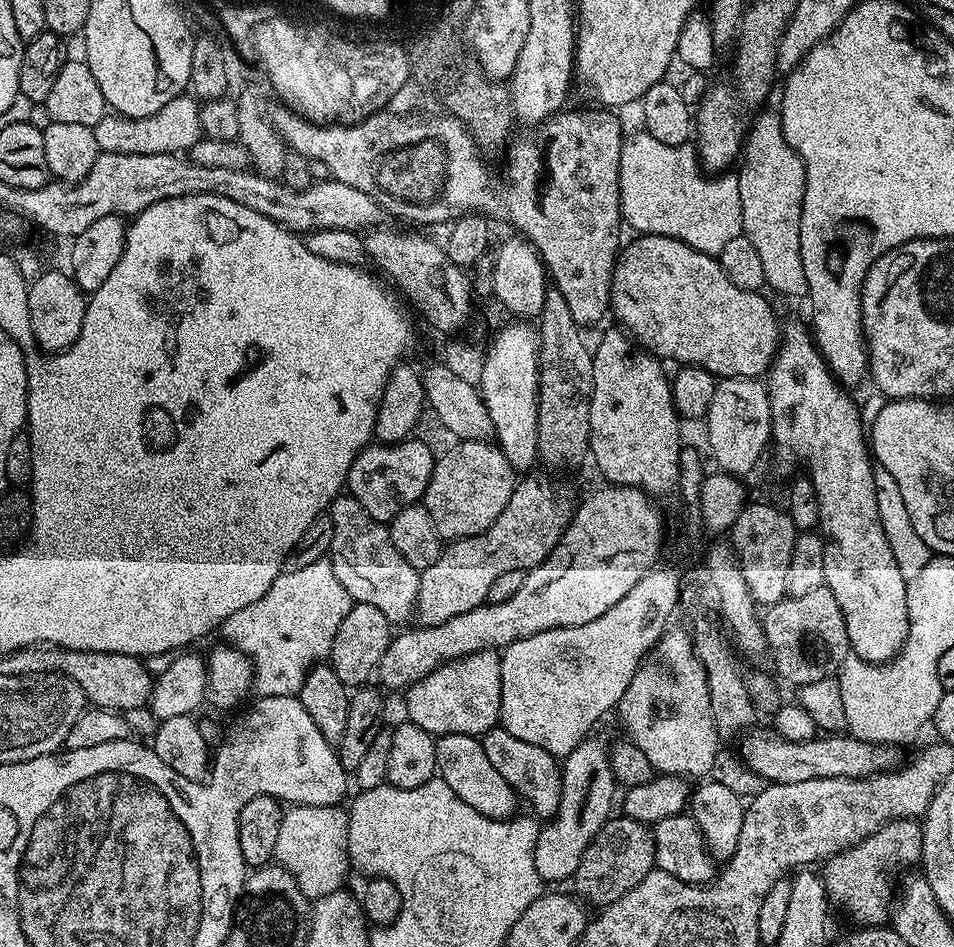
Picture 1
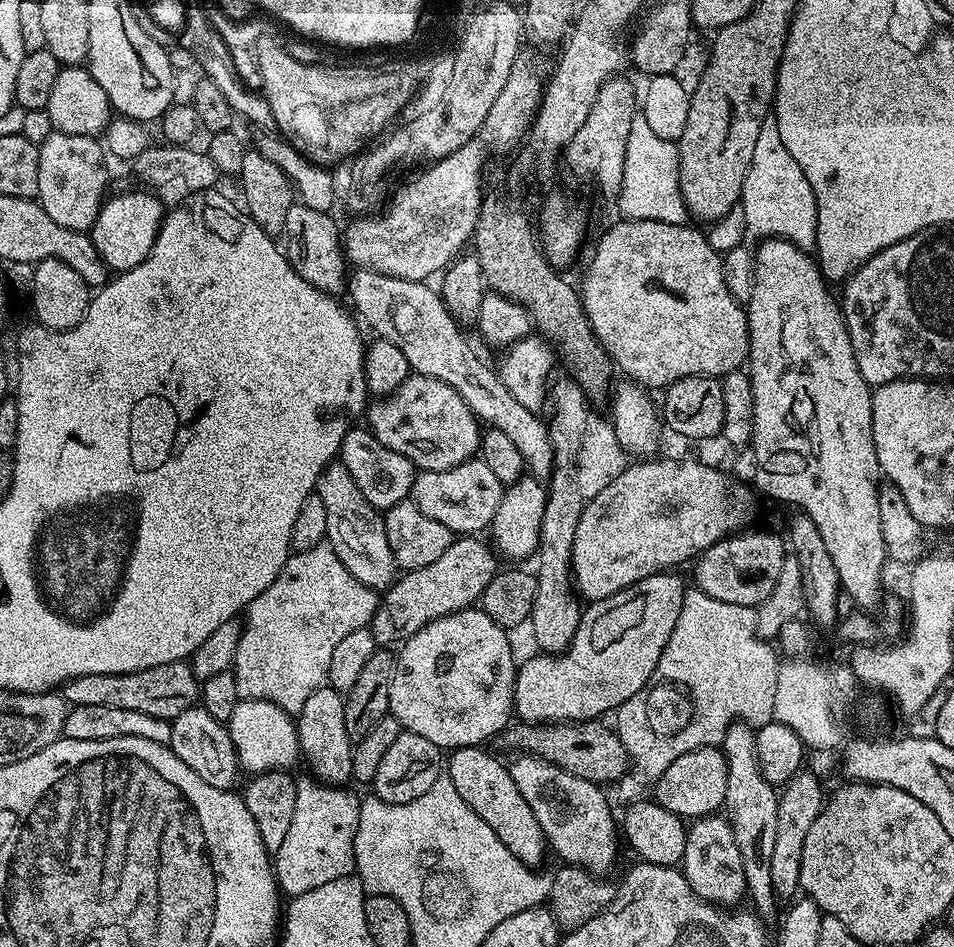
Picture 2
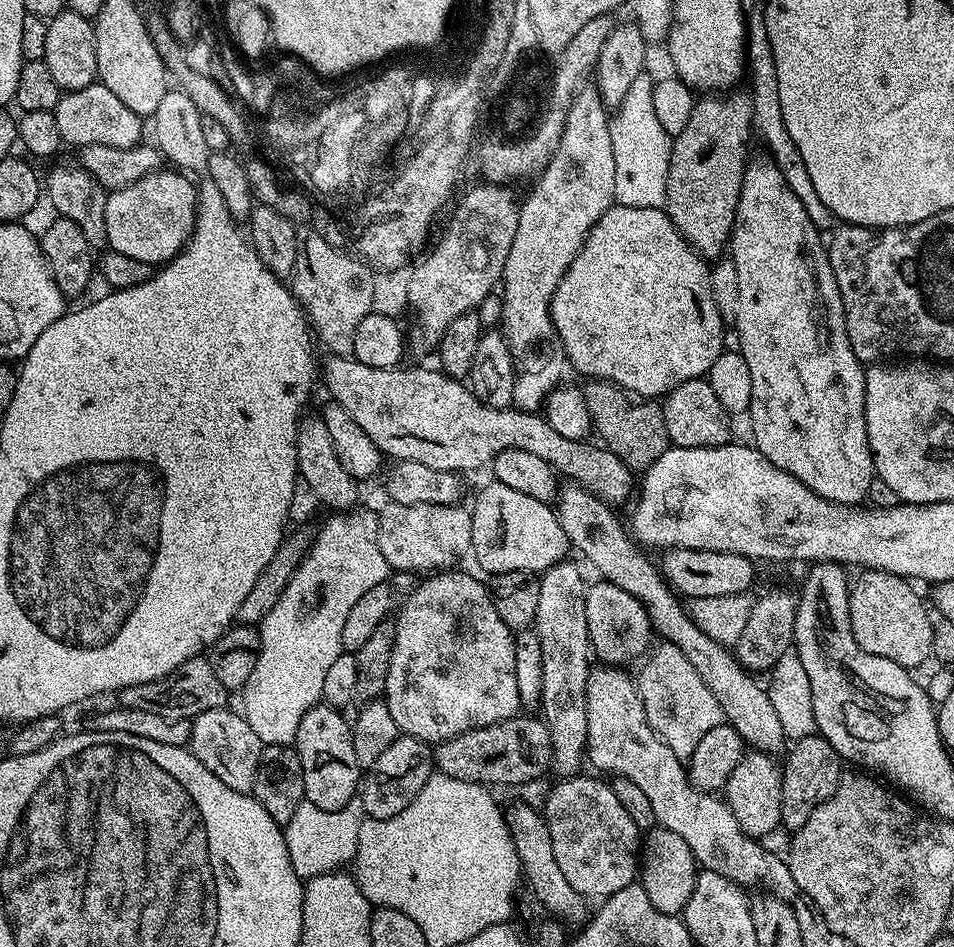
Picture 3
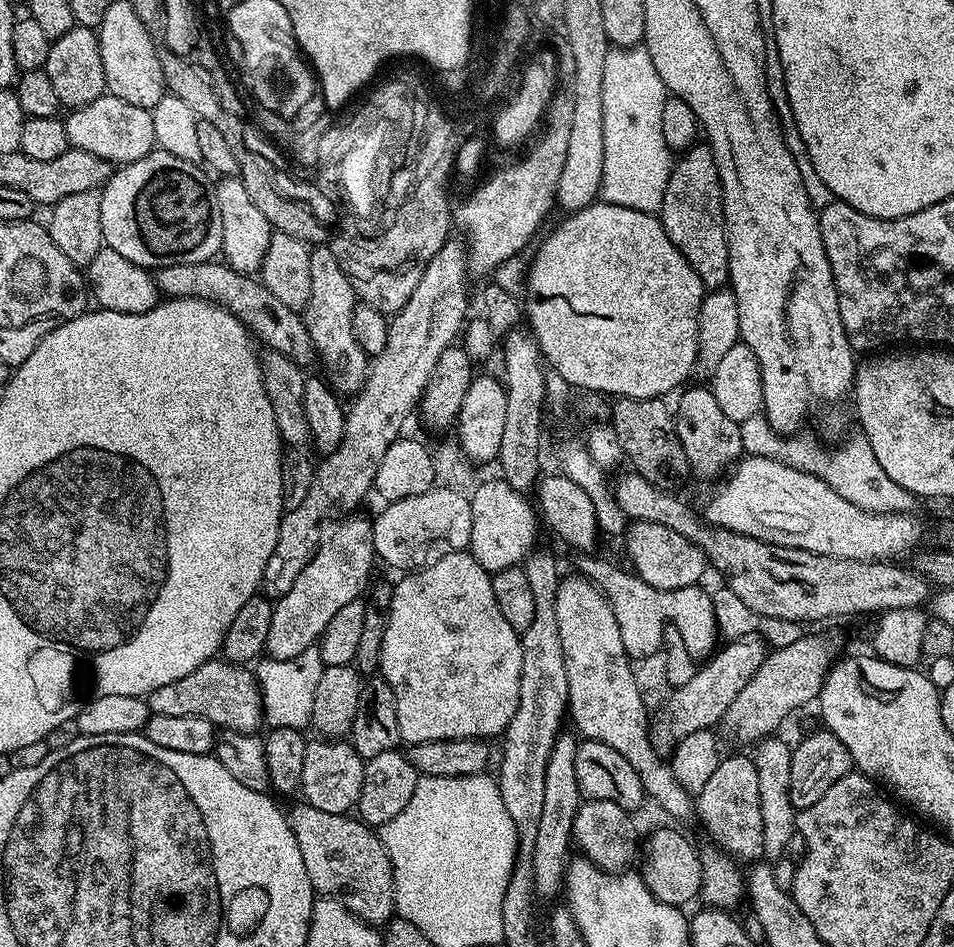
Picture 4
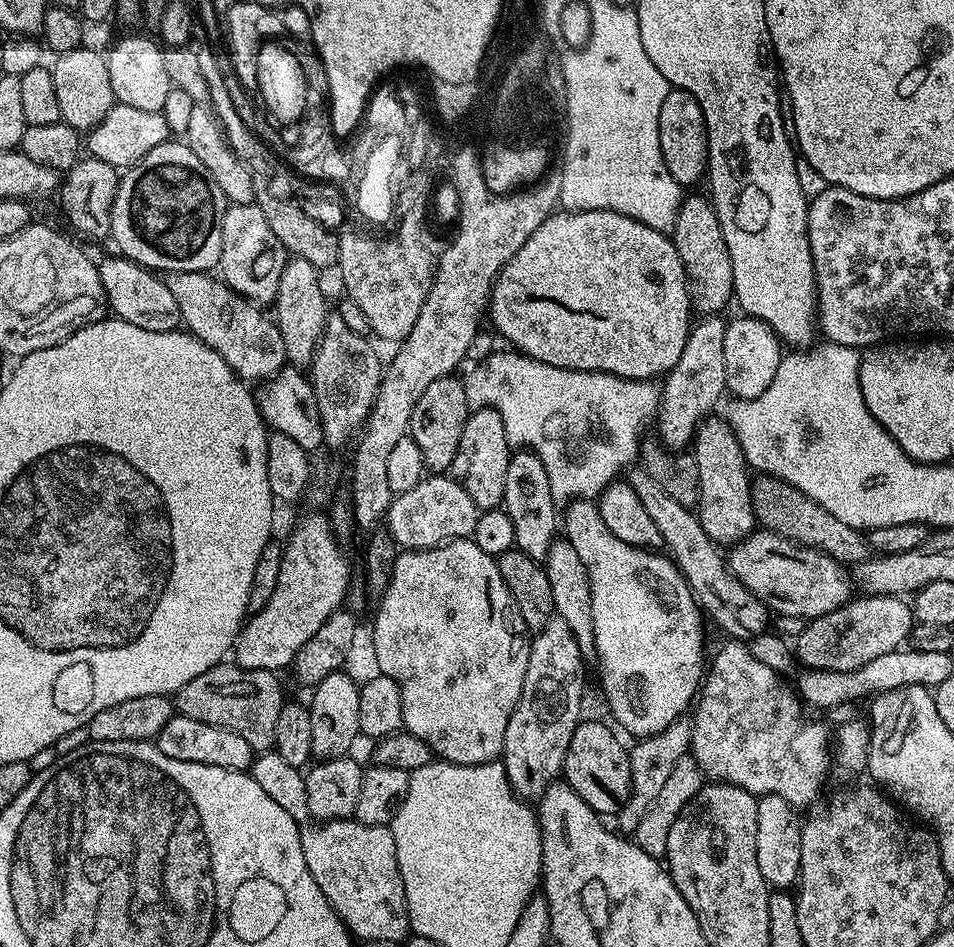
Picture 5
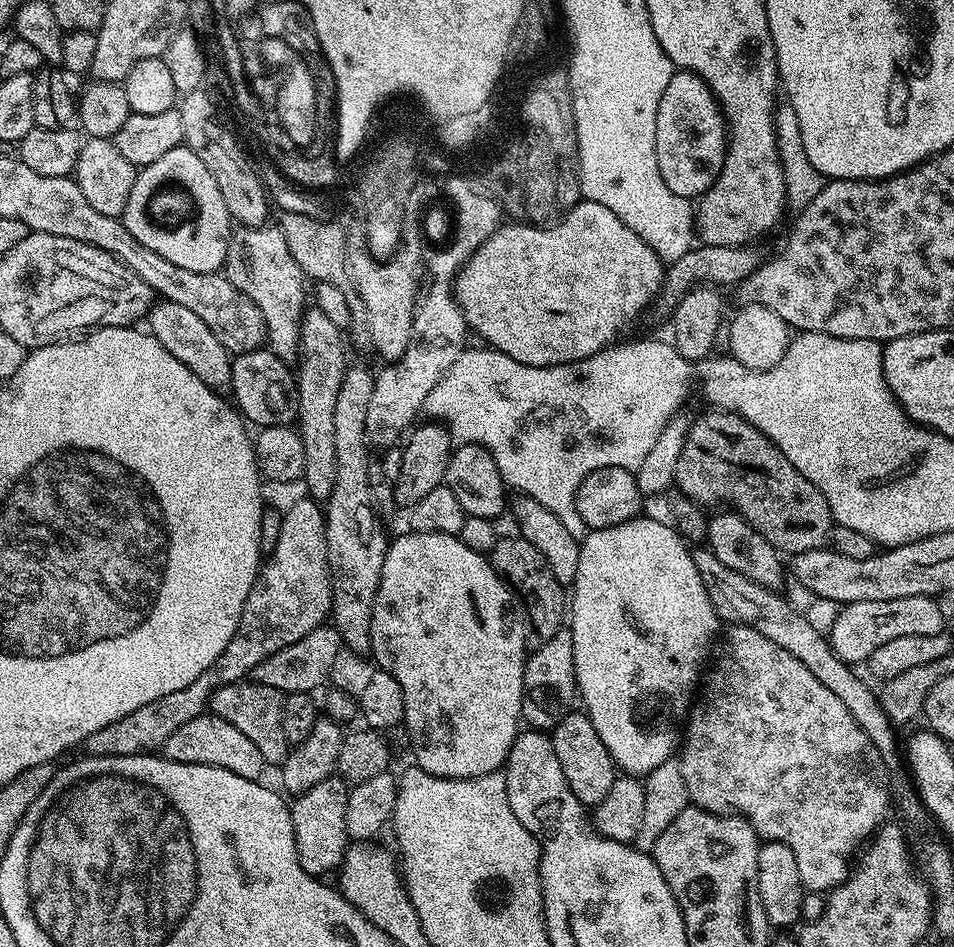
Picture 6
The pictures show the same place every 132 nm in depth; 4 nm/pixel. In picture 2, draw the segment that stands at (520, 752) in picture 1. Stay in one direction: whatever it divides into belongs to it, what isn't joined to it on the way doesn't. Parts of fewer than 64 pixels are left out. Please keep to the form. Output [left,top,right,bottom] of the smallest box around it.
[508,754,618,874]

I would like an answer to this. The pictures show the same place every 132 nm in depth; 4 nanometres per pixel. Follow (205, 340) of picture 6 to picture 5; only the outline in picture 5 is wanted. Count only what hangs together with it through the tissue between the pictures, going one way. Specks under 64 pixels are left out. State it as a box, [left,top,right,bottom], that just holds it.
[98,254,181,332]

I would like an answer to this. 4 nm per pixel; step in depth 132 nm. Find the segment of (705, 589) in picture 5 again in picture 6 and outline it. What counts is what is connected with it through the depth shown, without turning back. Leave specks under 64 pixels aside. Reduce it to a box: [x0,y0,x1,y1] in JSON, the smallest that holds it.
[691,546,902,766]

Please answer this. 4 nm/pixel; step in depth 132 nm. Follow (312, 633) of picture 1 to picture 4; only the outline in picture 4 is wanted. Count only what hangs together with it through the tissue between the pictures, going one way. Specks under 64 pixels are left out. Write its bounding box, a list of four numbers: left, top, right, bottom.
[254,647,326,729]

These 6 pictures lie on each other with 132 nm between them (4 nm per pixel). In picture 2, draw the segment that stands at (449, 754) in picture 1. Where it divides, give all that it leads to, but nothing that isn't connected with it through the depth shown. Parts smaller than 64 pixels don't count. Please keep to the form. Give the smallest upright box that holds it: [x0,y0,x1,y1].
[446,746,546,866]

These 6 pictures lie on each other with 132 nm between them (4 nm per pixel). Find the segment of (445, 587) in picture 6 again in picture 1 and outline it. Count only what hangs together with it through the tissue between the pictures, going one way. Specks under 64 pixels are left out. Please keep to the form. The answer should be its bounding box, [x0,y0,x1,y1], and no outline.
[407,652,502,738]

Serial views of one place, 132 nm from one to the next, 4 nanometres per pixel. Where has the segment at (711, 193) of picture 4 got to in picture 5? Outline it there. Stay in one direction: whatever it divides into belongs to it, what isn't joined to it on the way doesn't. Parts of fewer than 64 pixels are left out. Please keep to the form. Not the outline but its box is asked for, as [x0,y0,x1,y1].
[670,195,734,317]

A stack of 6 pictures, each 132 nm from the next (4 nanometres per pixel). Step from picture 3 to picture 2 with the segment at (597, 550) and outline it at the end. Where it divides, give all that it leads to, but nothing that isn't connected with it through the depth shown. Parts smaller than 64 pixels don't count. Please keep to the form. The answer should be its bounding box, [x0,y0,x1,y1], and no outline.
[346,266,556,481]

